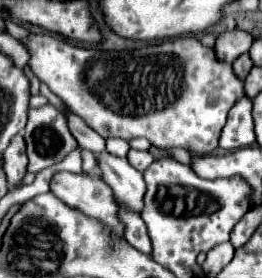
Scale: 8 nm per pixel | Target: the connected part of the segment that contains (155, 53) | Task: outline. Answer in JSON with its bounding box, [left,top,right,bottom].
[19,33,245,155]

